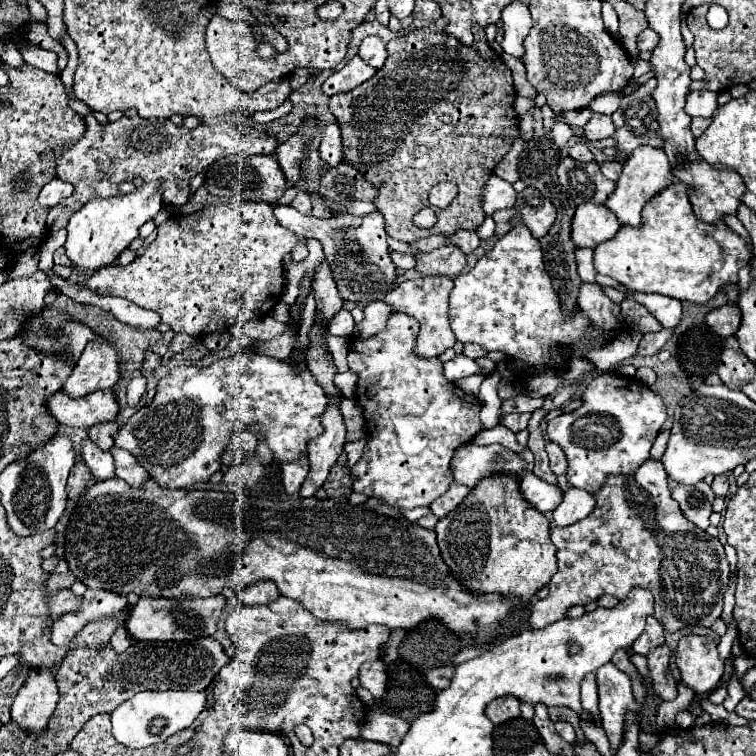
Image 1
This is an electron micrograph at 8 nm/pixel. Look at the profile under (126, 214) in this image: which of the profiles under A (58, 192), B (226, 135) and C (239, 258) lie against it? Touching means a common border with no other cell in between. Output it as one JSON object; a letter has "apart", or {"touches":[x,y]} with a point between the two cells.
{"A":"apart","B":{"touches":[87,202]},"C":{"touches":[103,266]}}

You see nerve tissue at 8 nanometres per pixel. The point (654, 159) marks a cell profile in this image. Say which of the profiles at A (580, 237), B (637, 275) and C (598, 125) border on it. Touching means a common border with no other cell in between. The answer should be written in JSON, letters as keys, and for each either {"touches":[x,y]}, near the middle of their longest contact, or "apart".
{"A":{"touches":[613,212]},"B":{"touches":[646,204]},"C":"apart"}

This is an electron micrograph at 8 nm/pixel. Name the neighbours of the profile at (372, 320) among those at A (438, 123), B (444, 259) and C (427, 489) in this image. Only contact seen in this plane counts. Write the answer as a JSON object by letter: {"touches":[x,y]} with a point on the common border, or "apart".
{"A":"apart","B":"apart","C":{"touches":[374,334]}}

